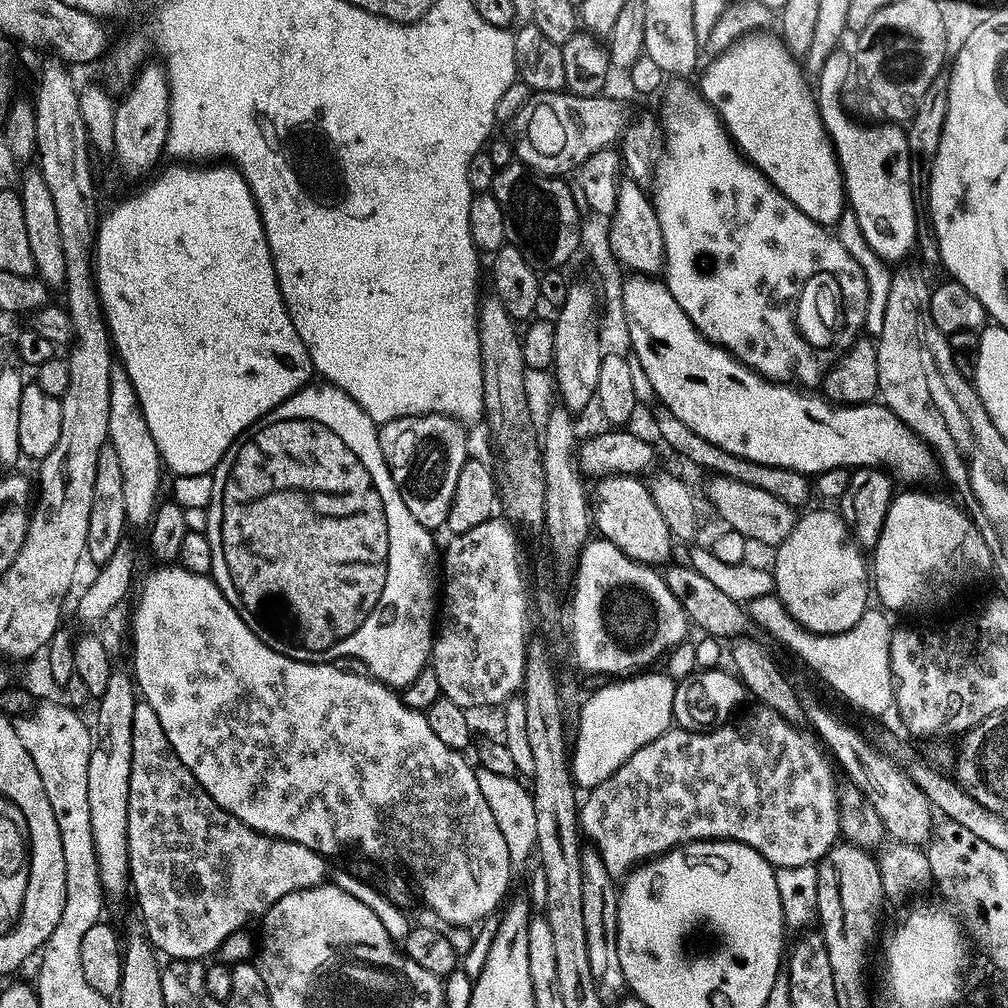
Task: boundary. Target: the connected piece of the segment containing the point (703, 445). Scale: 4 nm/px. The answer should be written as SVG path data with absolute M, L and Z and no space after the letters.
M660 410L656 416L656 432L664 439L668 448L677 452L680 460L689 460L704 468L705 473L712 476L725 476L734 482L746 482L746 486L758 486L758 490L766 490L766 494L774 494L782 502L786 502L794 510L799 509L799 504L808 500L808 488L810 492L810 480L805 473L786 470L782 466L762 466L762 462L750 462L746 458L738 458L710 442L706 438L698 438L686 422L678 422L674 414L667 410Z

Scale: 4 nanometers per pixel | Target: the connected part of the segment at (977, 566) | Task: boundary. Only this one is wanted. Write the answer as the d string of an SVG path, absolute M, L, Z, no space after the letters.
M904 491L908 492L893 495L882 534L870 556L875 599L877 596L889 613L940 608L994 568L992 551L959 503L951 504L946 497L932 492Z

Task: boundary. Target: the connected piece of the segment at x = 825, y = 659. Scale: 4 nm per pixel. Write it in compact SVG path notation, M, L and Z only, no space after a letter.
M775 594L747 601L749 621L756 624L768 636L773 636L784 648L810 664L814 671L841 696L860 712L879 718L887 707L894 703L894 685L890 666L890 642L893 629L888 628L889 617L883 611L869 610L850 630L833 636L818 636L808 632L782 606Z

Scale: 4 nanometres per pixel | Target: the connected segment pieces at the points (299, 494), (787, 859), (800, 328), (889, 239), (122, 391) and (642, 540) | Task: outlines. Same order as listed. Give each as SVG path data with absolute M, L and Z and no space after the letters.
M327 382L309 383L272 412L257 420L244 435L228 447L228 452L216 464L214 494L208 504L208 541L212 551L211 577L222 594L238 610L242 622L273 648L291 660L309 662L352 662L361 660L371 675L388 687L402 690L422 671L429 667L434 639L434 625L438 620L438 548L432 541L433 533L424 528L402 502L402 494L390 474L380 449L378 425L341 388Z
M752 706L749 712L743 712L741 711L731 722L714 727L711 731L689 732L677 726L669 728L658 738L654 738L654 742L642 746L642 750L638 750L610 778L602 781L597 788L591 789L585 795L588 796L585 800L583 797L578 808L578 828L587 839L588 836L592 839L589 840L591 847L600 853L609 875L613 878L623 878L637 864L669 852L671 848L678 848L681 844L690 844L694 840L733 840L739 844L745 844L758 850L758 854L762 854L762 858L766 858L773 869L816 864L832 849L833 844L837 843L840 836L840 798L838 787L836 788L837 773L834 771L833 761L826 755L825 749L818 743L817 737L809 734L803 727L801 727L802 729L796 728L800 726L782 718L782 714L778 714L772 708Z
M676 82L672 89L667 89L668 97L664 100L664 116L662 115L663 127L663 151L666 155L662 163L656 169L654 181L654 203L658 222L662 226L662 238L664 239L664 265L666 271L666 283L670 294L686 310L690 322L710 342L721 345L728 349L736 359L742 361L748 368L777 382L788 382L797 376L799 383L804 386L816 386L821 383L826 369L837 359L838 354L843 354L861 339L865 331L867 312L868 288L867 280L858 262L846 252L845 246L825 225L814 222L786 194L782 194L771 184L758 169L747 160L732 143L732 137L724 126L723 120L708 101L695 87L688 82Z
M843 50L830 54L825 68L818 77L818 103L820 117L828 130L828 136L836 147L843 171L845 197L855 214L868 246L884 262L894 264L904 259L917 247L916 205L913 202L910 182L910 154L908 134L903 127L892 122L884 122L881 128L863 128L850 115L844 104L840 105L840 95L845 95L844 83L854 72L854 60Z
M123 366L113 367L110 374L108 443L114 446L114 451L118 454L118 463L122 470L122 491L126 497L126 518L129 525L147 525L152 519L152 513L158 507L156 495L160 492L162 461L158 446L150 435L150 426L146 426L146 414L142 414L138 394Z
M613 475L602 476L595 481L596 489L590 492L590 516L594 521L596 528L603 539L614 542L614 546L618 546L618 550L622 550L632 560L637 560L640 564L649 566L660 566L672 556L672 546L674 537L661 511L654 504L654 498L651 496L651 490L647 483L642 482L643 479L637 478L635 475Z

